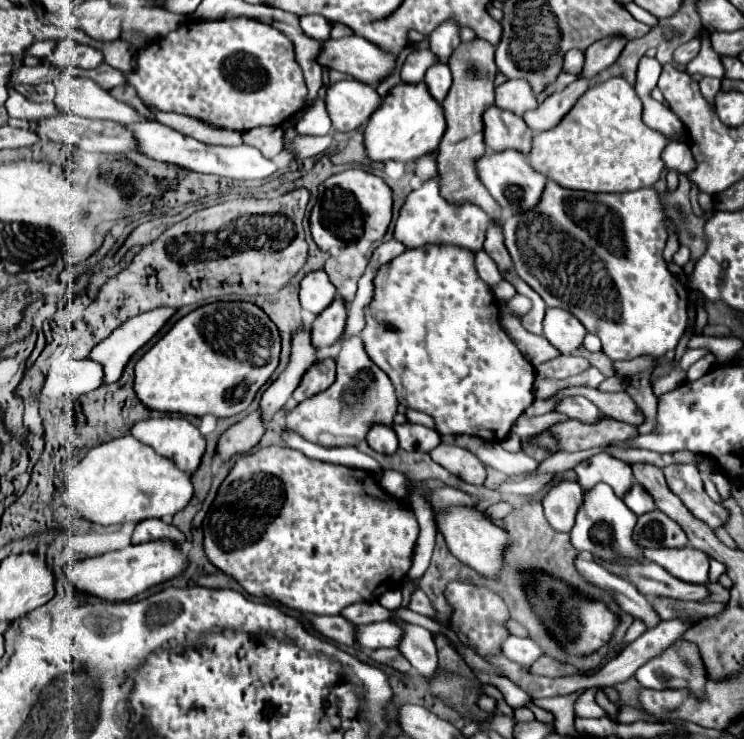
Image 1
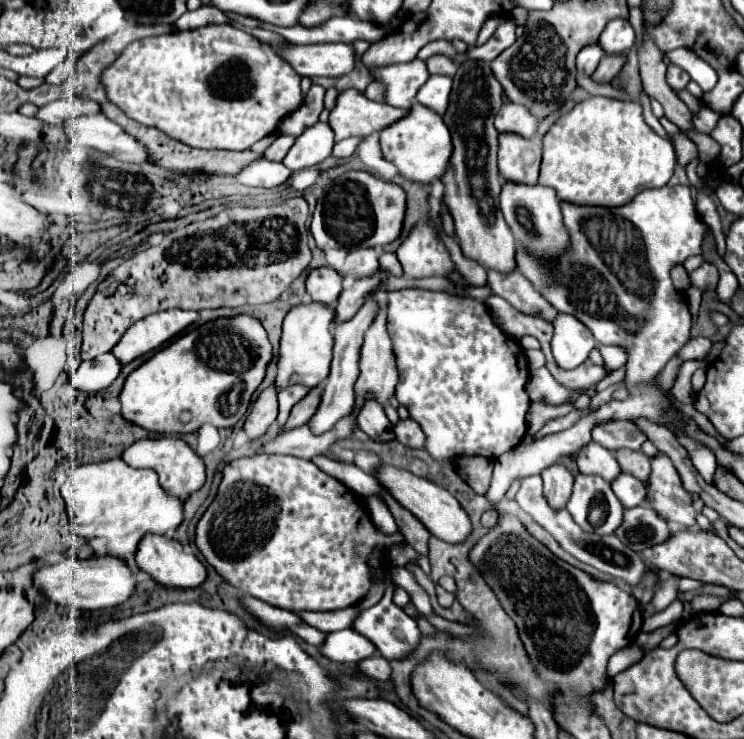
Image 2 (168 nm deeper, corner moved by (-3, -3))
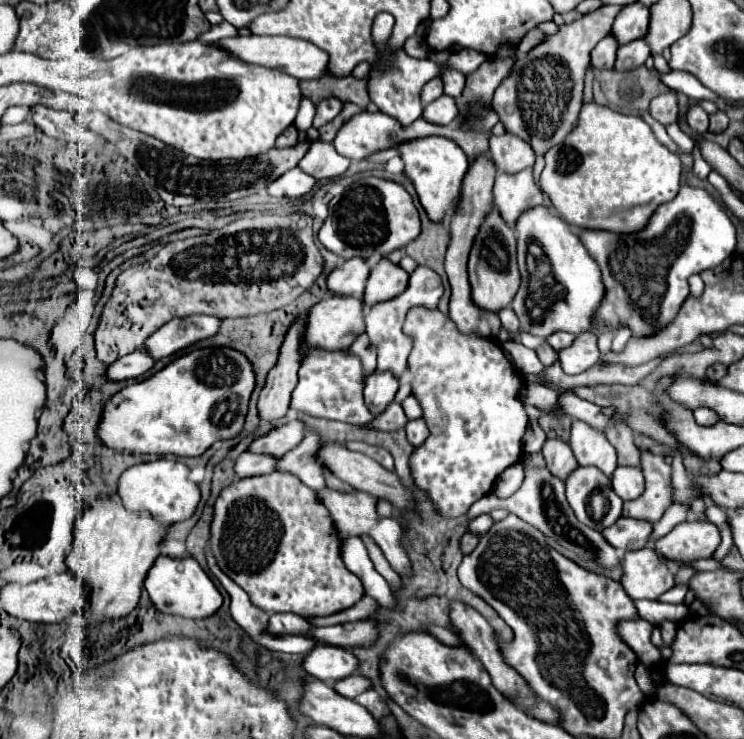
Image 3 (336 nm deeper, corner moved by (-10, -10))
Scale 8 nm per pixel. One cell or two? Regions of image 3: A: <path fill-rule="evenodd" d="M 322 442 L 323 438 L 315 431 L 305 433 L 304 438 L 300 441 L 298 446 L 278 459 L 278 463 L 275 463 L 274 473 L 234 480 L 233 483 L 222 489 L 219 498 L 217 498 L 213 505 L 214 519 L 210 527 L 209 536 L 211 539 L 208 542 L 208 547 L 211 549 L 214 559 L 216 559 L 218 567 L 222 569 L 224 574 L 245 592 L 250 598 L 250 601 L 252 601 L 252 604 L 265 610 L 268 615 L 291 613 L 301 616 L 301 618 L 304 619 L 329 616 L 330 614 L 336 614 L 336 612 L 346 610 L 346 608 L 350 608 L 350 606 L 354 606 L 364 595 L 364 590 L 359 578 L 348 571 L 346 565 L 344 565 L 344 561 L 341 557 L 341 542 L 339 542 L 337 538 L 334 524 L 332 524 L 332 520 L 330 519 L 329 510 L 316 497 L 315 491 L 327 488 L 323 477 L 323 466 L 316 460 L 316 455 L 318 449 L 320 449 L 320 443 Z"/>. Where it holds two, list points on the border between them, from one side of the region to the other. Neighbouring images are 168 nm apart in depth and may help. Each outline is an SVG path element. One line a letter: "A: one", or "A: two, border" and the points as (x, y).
A: two, border (275, 471), (292, 474), (301, 483), (314, 491)

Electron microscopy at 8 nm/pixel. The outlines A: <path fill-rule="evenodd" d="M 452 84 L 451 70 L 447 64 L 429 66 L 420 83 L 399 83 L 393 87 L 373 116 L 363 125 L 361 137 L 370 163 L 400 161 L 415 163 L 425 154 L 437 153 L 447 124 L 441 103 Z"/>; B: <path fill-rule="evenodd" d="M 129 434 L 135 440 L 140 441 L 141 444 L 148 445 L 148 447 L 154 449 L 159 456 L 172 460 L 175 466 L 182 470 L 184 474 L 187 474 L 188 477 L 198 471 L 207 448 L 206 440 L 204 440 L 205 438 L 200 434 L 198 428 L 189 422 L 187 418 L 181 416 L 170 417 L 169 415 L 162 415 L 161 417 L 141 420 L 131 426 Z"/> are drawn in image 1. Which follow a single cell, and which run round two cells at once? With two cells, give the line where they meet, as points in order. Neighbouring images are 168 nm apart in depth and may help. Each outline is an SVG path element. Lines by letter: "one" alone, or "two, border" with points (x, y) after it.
A: two, border (423, 80), (427, 91), (440, 103)
B: one

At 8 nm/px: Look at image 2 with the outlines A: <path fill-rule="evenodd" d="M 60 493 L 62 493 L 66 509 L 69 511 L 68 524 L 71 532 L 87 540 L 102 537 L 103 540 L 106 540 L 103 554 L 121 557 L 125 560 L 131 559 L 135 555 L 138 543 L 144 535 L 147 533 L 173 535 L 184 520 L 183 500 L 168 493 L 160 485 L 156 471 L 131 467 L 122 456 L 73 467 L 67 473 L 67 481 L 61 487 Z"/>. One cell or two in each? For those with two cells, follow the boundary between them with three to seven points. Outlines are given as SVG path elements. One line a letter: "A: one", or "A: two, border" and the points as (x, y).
A: one

